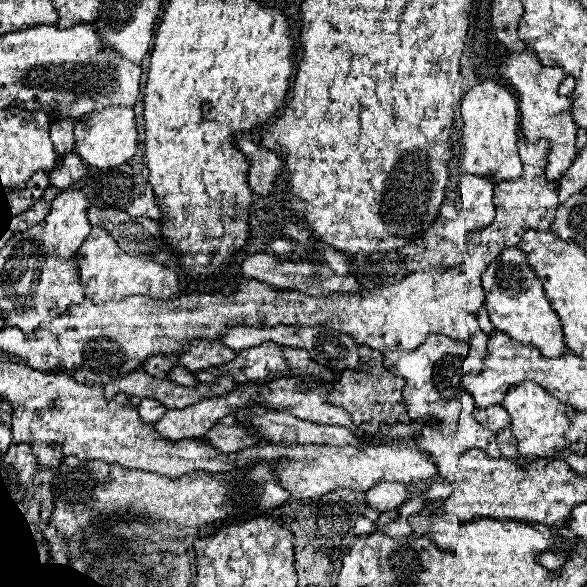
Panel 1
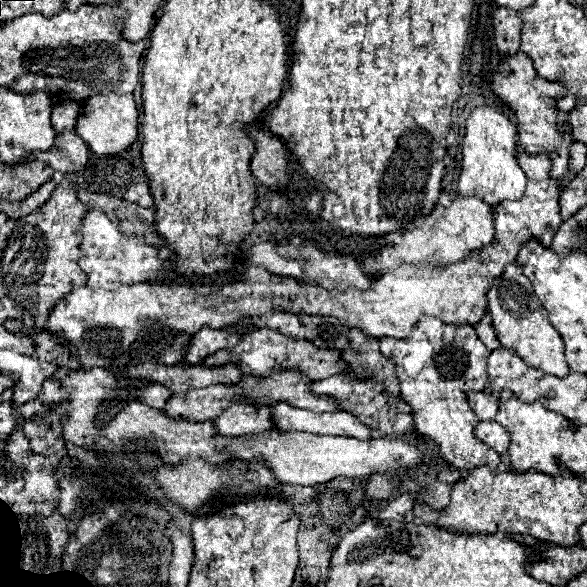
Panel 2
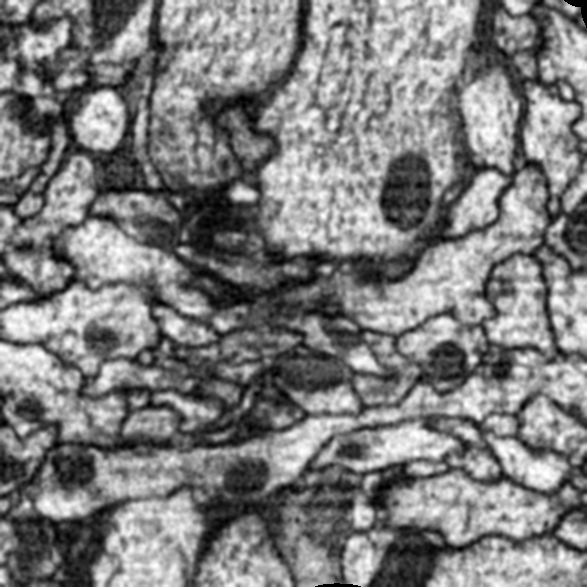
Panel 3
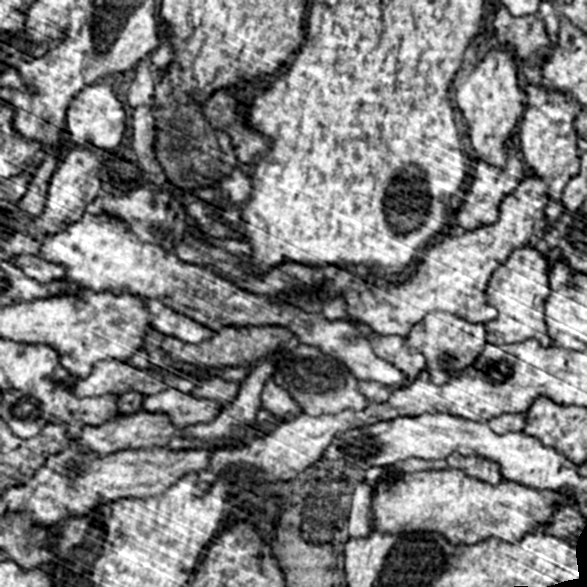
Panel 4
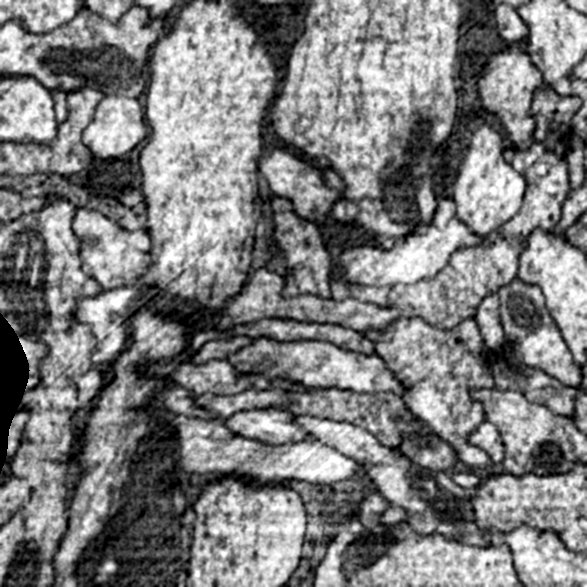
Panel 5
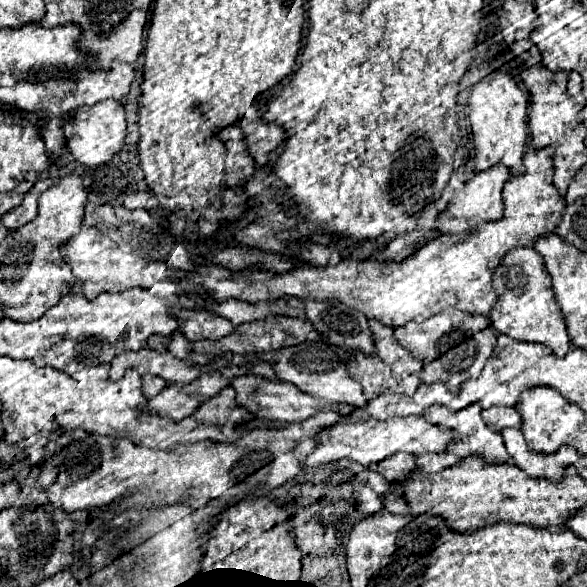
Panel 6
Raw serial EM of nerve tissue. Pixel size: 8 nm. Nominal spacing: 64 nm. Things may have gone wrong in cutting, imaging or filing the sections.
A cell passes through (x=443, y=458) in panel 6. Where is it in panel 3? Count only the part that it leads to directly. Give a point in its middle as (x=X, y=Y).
(x=414, y=469)

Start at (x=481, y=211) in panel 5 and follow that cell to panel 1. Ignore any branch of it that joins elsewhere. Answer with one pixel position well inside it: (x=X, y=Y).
(x=490, y=111)

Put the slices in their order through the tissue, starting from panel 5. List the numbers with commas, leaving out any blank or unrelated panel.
5, 2, 1, 6, 3, 4

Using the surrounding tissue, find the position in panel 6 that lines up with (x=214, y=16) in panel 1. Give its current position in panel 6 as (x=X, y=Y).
(x=206, y=12)

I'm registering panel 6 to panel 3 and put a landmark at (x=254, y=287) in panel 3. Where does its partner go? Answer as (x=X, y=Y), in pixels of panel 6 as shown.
(x=261, y=276)

